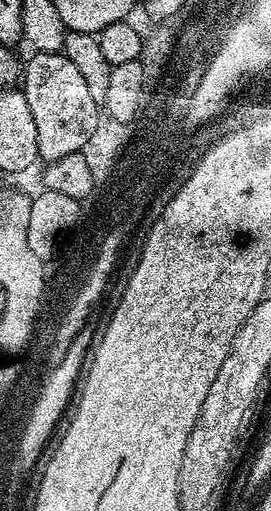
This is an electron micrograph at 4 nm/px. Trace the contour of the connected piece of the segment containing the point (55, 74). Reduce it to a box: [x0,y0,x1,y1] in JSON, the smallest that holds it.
[20,52,100,163]

